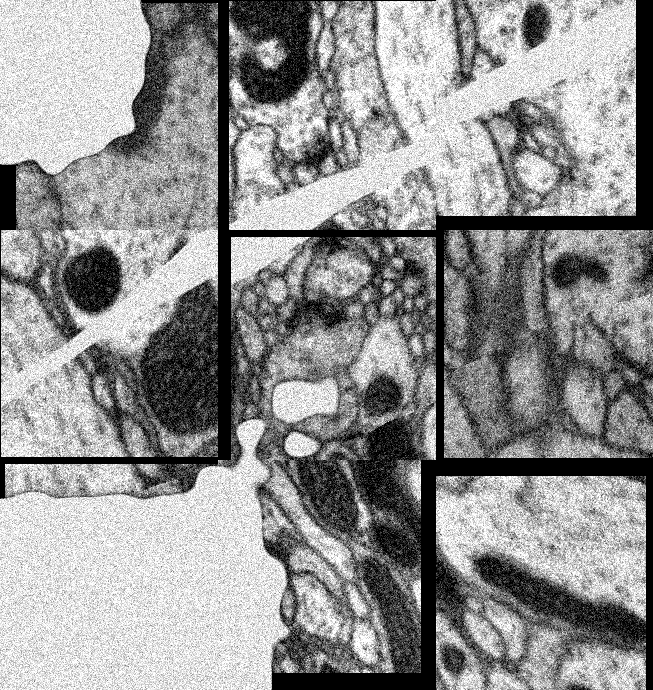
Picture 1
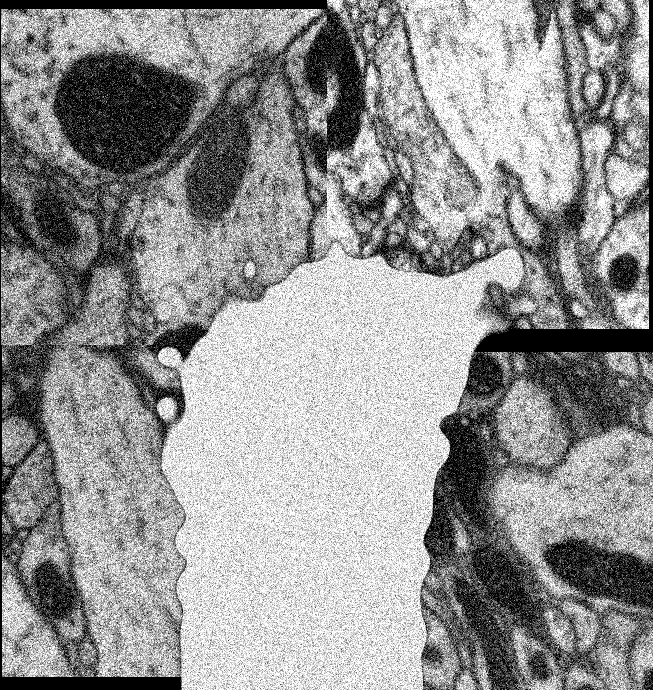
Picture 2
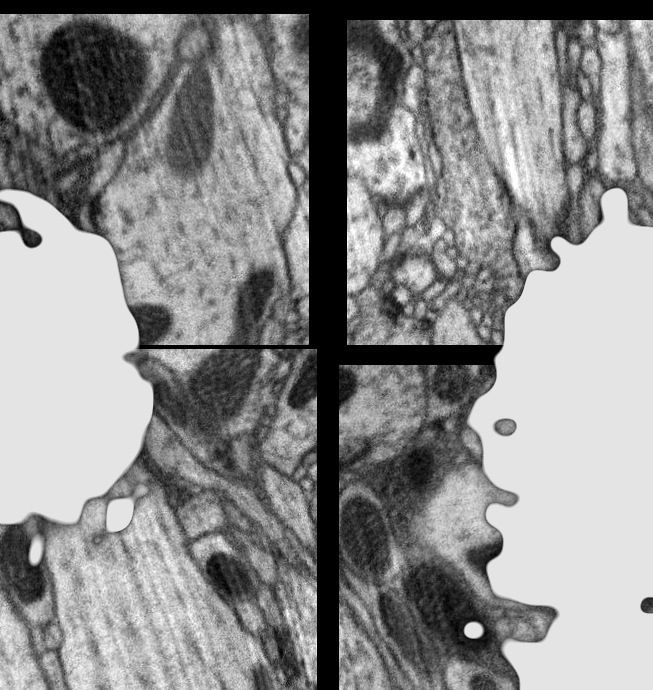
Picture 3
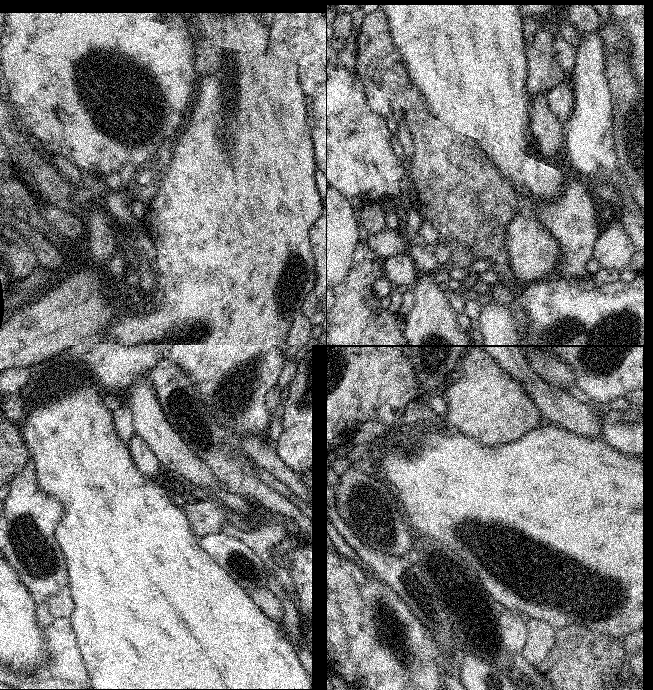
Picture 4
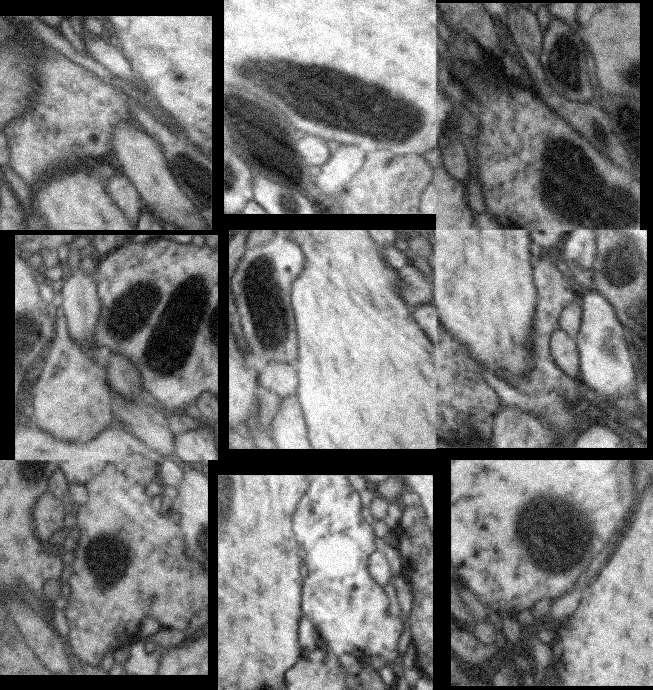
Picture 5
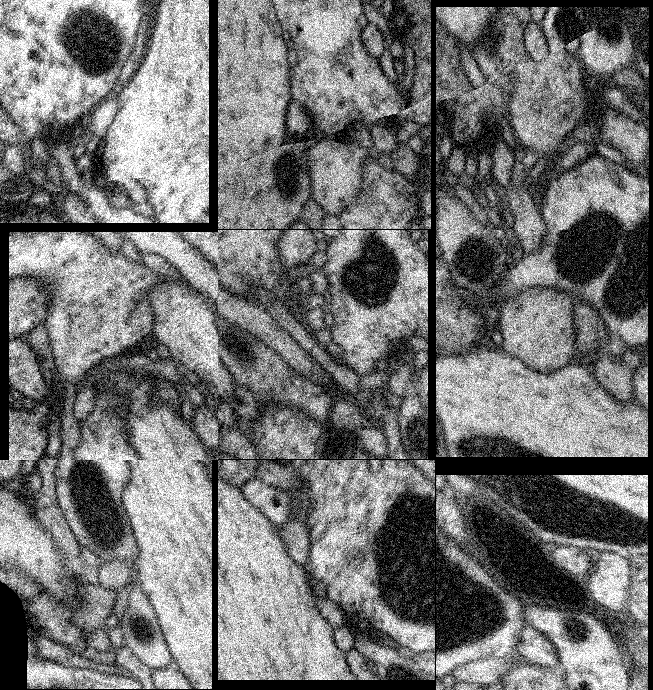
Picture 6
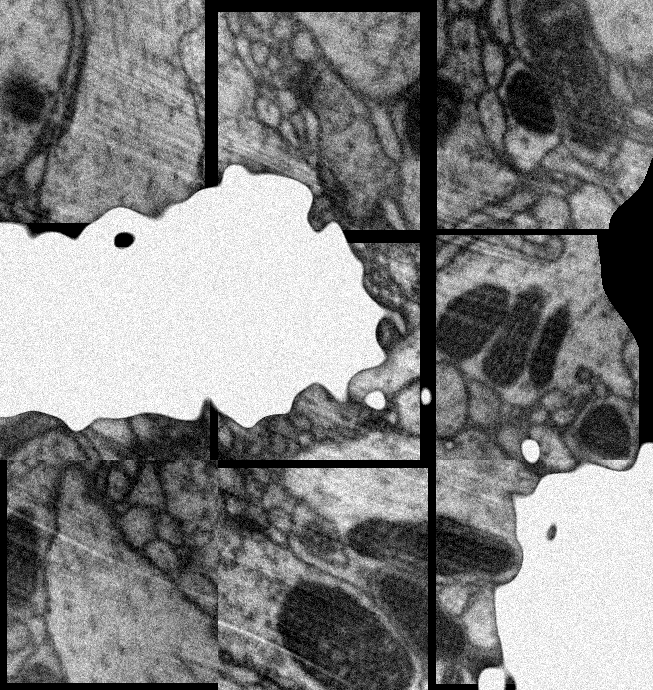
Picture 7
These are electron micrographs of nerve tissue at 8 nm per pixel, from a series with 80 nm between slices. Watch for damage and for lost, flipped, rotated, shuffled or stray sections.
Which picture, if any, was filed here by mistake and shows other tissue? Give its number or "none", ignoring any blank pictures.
none

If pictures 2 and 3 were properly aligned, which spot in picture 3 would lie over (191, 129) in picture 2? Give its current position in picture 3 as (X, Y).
(157, 91)

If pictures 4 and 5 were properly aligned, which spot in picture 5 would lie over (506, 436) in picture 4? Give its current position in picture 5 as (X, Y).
(79, 438)

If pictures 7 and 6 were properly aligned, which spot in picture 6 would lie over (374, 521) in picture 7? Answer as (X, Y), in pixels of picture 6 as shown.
(470, 429)

